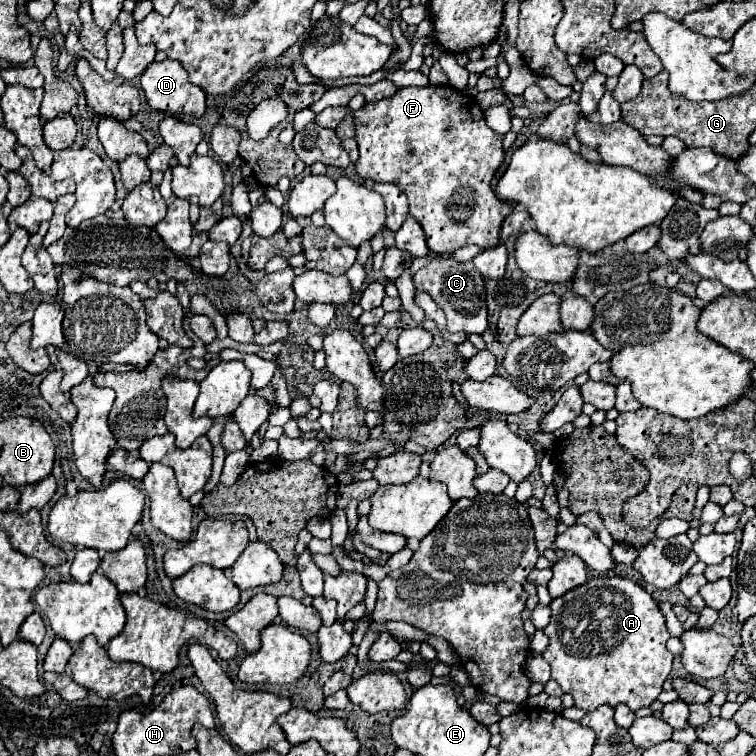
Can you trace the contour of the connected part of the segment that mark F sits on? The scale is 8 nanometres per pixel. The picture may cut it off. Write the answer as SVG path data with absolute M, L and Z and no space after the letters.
M425 86L425 88L401 88L397 90L391 98L385 98L385 100L379 100L379 102L367 102L359 112L353 112L355 116L355 128L357 128L357 144L359 144L359 160L355 164L357 168L357 174L361 178L371 178L373 182L389 182L389 184L395 184L399 186L407 198L409 198L409 212L413 218L417 218L425 230L425 236L427 236L427 246L431 252L435 254L447 254L447 252L453 252L461 246L467 246L467 244L477 244L479 248L493 248L499 244L499 230L501 230L501 220L511 212L511 204L499 200L495 196L495 192L491 190L491 180L493 180L493 174L497 172L497 168L503 164L503 136L493 132L487 124L485 124L485 116L483 116L483 110L479 108L477 100L465 92L459 92L457 88L451 88L451 86Z

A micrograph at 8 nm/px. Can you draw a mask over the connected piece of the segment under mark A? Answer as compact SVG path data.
M621 576L589 578L585 584L555 598L549 608L551 622L543 630L549 638L549 646L543 650L543 658L551 666L551 678L563 688L563 692L573 696L577 708L593 712L601 704L627 704L631 710L637 710L657 700L663 682L671 672L673 654L665 648L671 634L657 602L645 588Z

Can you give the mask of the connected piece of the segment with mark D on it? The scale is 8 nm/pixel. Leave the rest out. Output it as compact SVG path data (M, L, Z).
M167 58L163 62L151 62L145 68L145 72L141 74L141 88L143 88L147 104L151 108L167 112L169 116L173 116L177 120L201 118L205 112L205 92L189 82L189 72L175 60Z

